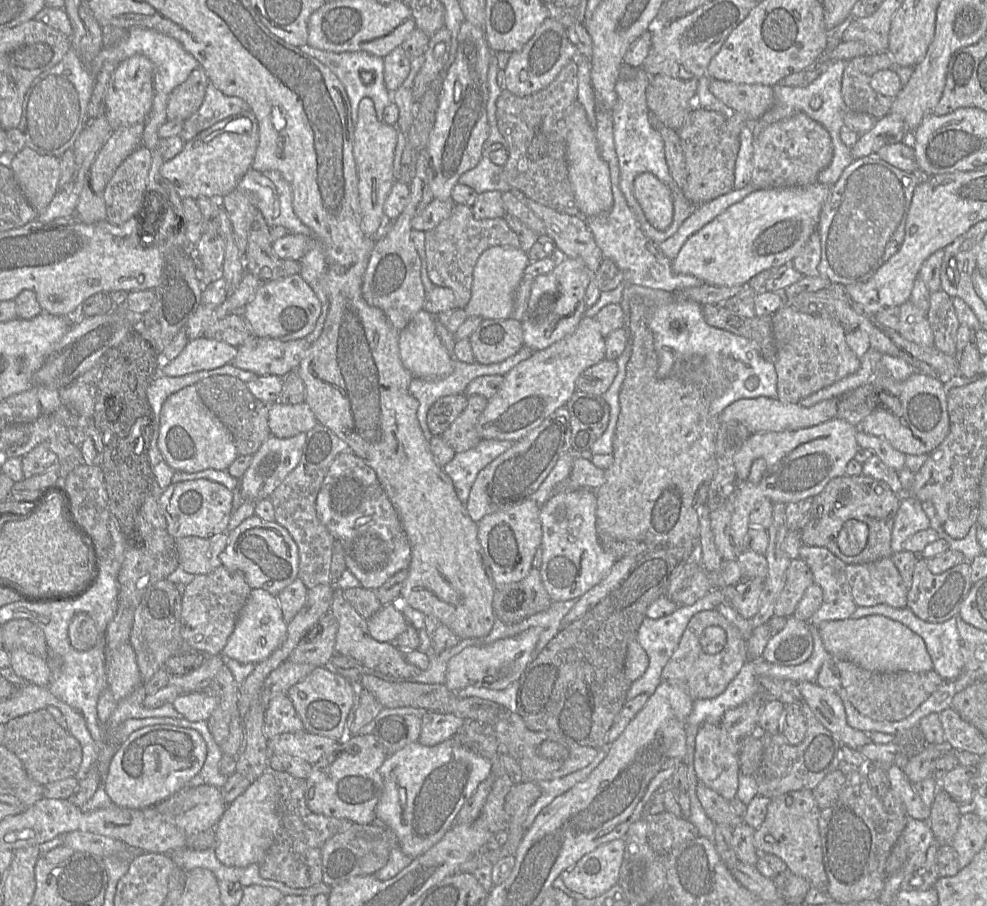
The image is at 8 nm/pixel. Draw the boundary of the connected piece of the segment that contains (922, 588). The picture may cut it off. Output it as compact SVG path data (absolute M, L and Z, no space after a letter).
M919 557L908 591L907 607L920 619L930 623L943 623L957 617L961 604L971 587L970 563L964 561L941 574L933 574L927 567L927 560Z

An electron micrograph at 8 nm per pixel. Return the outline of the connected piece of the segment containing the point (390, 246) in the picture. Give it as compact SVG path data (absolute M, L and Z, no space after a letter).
M426 148L417 153L415 176L409 184L409 201L401 214L393 220L390 230L376 238L362 278L361 293L364 300L369 305L380 308L399 332L423 309L426 295L420 276L421 261L410 238L410 232L412 219L434 199L429 187L427 165Z

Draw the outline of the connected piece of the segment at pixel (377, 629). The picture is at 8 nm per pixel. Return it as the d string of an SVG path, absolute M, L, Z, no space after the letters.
M390 603L367 619L367 624L373 639L395 643L396 638L406 630L409 620Z

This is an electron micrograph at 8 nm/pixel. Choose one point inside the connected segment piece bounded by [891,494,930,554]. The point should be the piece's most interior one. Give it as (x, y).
(910, 518)

